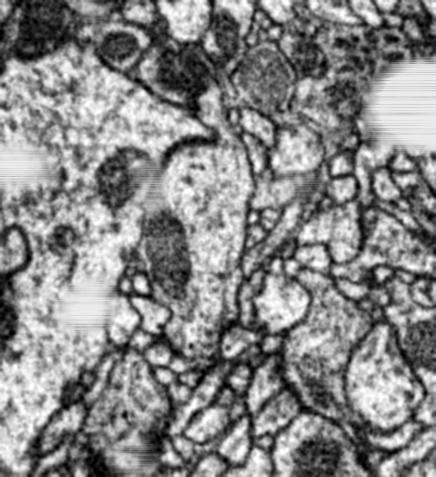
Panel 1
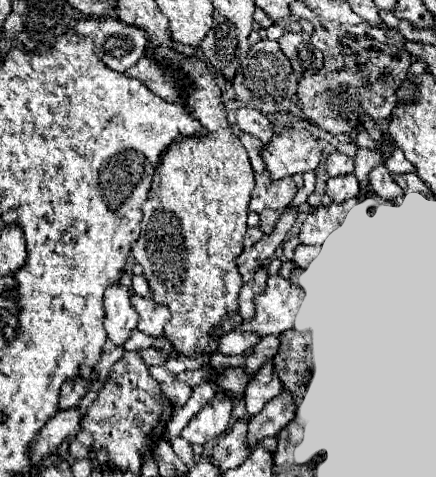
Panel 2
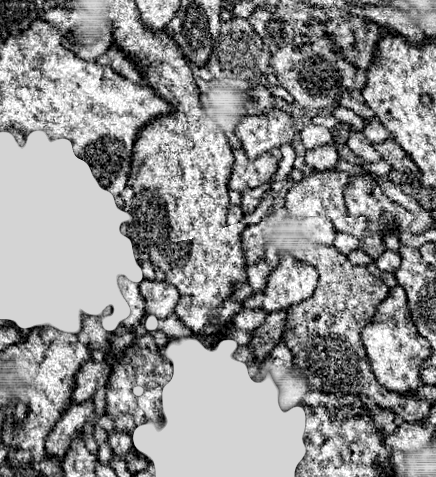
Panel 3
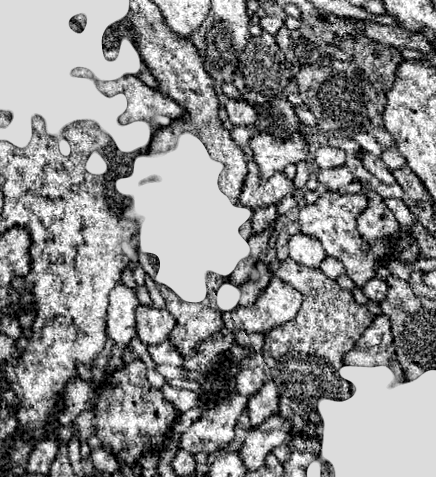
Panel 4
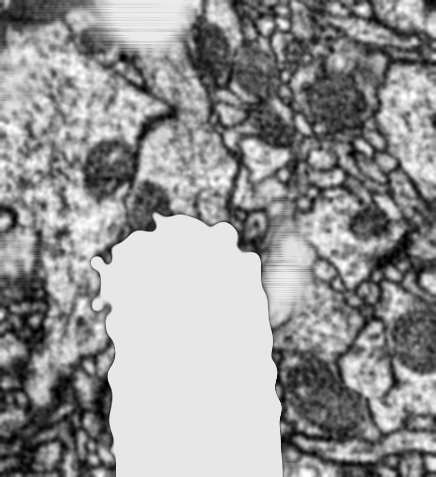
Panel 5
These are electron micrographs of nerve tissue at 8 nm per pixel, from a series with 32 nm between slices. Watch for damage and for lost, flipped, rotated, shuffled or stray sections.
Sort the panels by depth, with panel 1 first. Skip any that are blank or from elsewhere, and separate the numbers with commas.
1, 2, 3, 4, 5

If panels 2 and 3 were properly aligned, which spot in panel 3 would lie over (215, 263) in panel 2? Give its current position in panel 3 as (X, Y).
(221, 240)

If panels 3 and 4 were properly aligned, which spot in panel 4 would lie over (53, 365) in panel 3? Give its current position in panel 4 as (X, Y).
(43, 382)

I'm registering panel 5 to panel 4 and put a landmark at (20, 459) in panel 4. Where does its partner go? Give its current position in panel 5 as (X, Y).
(27, 457)

